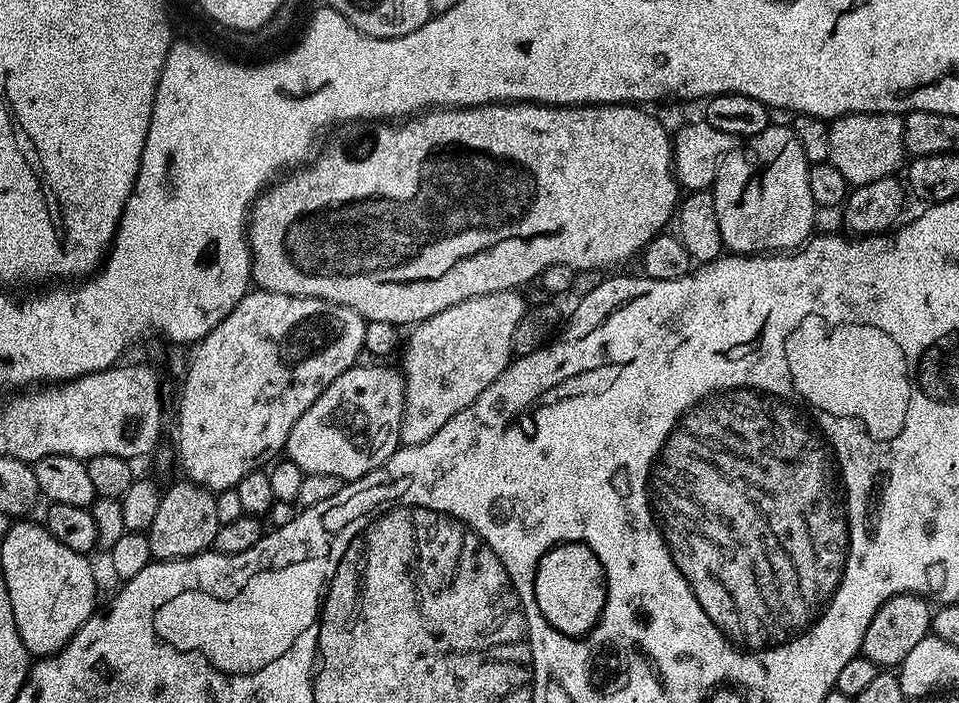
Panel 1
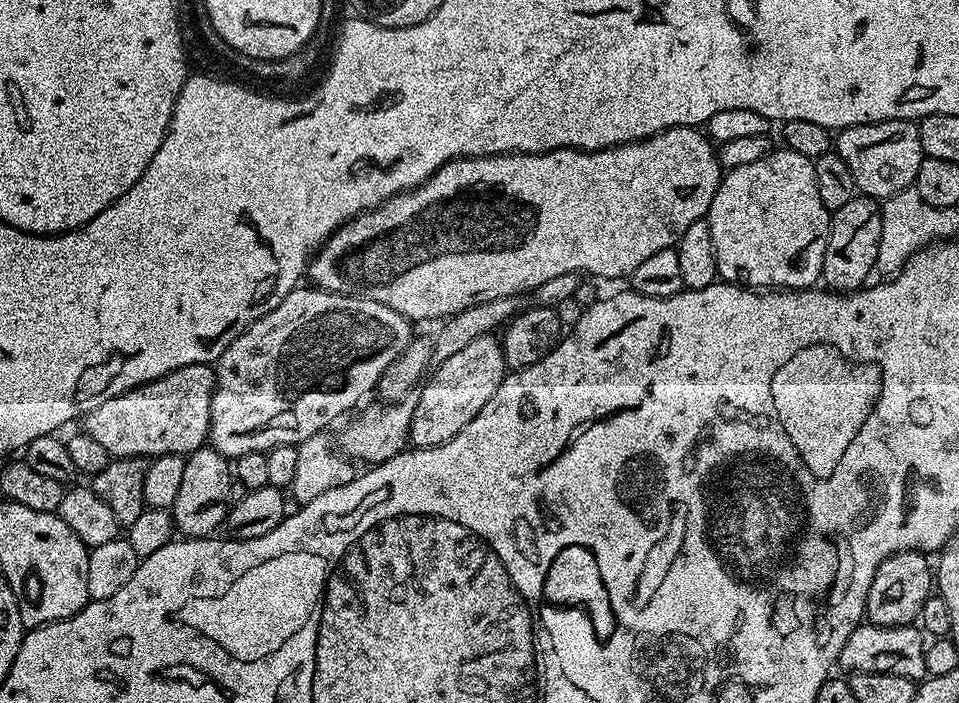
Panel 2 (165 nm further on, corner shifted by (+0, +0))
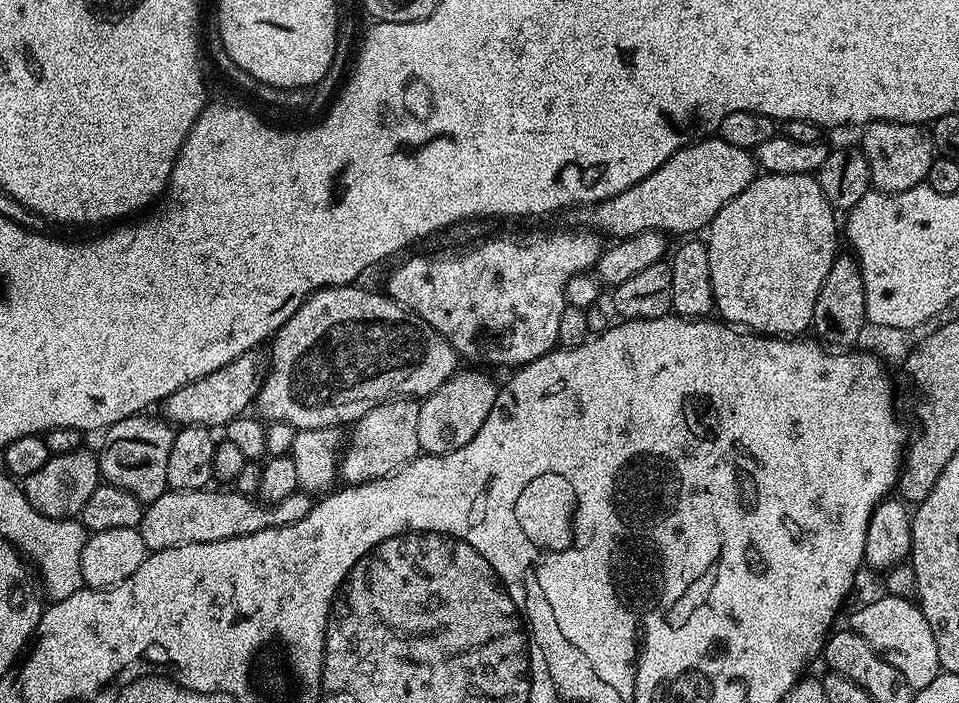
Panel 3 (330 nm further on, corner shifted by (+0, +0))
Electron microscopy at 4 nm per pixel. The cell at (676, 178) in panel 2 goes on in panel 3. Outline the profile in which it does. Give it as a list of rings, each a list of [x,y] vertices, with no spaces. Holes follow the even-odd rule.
[[[701,138],[678,149],[654,174],[630,186],[630,190],[622,190],[622,194],[614,194],[614,198],[595,205],[591,209],[591,227],[616,240],[643,232],[700,234],[707,229],[714,214],[730,198],[738,198],[757,175],[756,157],[749,149],[730,146],[730,142],[719,138]]]

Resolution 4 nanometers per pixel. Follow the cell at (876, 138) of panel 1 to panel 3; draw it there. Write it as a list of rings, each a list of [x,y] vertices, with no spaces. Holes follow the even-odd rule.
[[[878,120],[863,129],[859,147],[870,162],[872,188],[882,192],[901,192],[925,183],[934,159],[931,135],[921,125],[899,124],[893,120]]]

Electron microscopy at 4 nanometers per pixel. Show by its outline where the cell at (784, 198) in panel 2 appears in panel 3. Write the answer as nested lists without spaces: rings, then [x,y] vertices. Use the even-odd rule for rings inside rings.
[[[760,174],[755,180],[738,194],[738,198],[730,198],[718,214],[708,223],[706,229],[706,243],[710,254],[710,286],[714,290],[714,308],[721,321],[732,326],[739,326],[752,334],[763,334],[773,338],[796,338],[807,333],[814,318],[814,302],[818,302],[818,290],[822,290],[822,282],[826,282],[826,274],[830,274],[830,266],[836,260],[836,232],[838,236],[837,213],[832,204],[826,202],[826,194],[822,194],[822,186],[815,175],[806,174]]]

